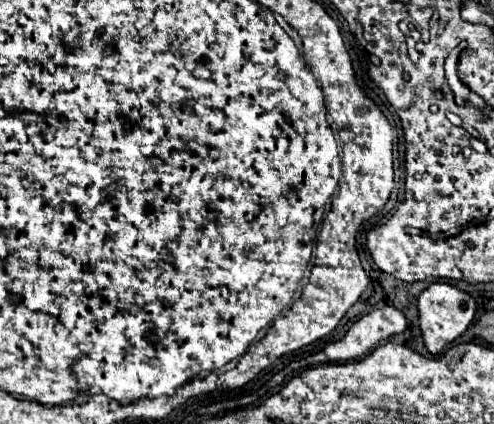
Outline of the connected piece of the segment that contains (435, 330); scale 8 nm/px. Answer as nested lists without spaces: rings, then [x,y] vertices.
[[[434,282],[430,284],[420,296],[418,296],[418,320],[420,320],[420,332],[424,346],[428,348],[430,354],[438,354],[444,346],[448,346],[452,340],[456,340],[466,328],[470,326],[472,318],[476,314],[476,302],[470,294],[444,284],[444,282]]]

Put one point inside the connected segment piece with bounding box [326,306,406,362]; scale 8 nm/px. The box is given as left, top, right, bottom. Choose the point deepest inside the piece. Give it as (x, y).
(370, 330)

